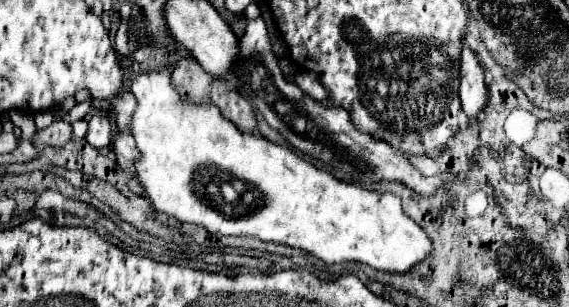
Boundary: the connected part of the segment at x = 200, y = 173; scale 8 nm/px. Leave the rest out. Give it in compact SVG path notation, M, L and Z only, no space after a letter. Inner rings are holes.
M166 63L162 69L156 71L148 71L148 73L138 73L130 85L134 97L136 97L136 111L130 119L130 127L128 131L132 133L132 137L136 139L136 147L138 147L138 161L134 165L136 169L136 177L140 181L140 185L144 187L144 193L150 201L150 205L156 211L162 211L170 217L176 217L180 223L194 223L200 227L206 227L210 233L220 233L220 235L252 235L258 237L262 241L274 241L274 243L286 243L290 247L298 247L304 249L308 253L312 253L314 257L322 259L328 265L334 263L342 263L342 261L360 261L366 263L370 267L376 267L380 271L396 271L396 273L406 273L410 271L418 261L422 261L430 249L432 249L432 241L428 239L428 235L422 231L420 225L416 225L404 211L400 205L400 197L394 193L378 193L354 183L344 183L340 179L336 179L326 167L318 165L314 159L310 159L310 155L302 155L302 151L290 147L290 145L278 145L272 143L270 139L258 135L258 133L244 133L238 131L238 127L234 127L234 123L230 123L230 119L226 119L218 107L214 107L214 103L206 101L206 103L192 103L186 99L186 95L180 95L180 91L172 85L172 71L174 67L170 63Z

